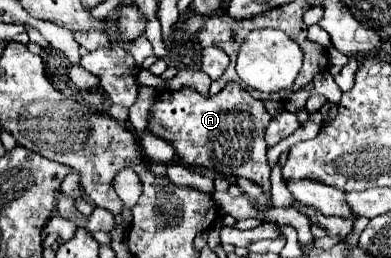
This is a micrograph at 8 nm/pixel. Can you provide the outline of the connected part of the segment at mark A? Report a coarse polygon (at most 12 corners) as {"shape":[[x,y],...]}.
{"shape":[[236,82],[158,94],[148,130],[270,198],[270,114]]}

